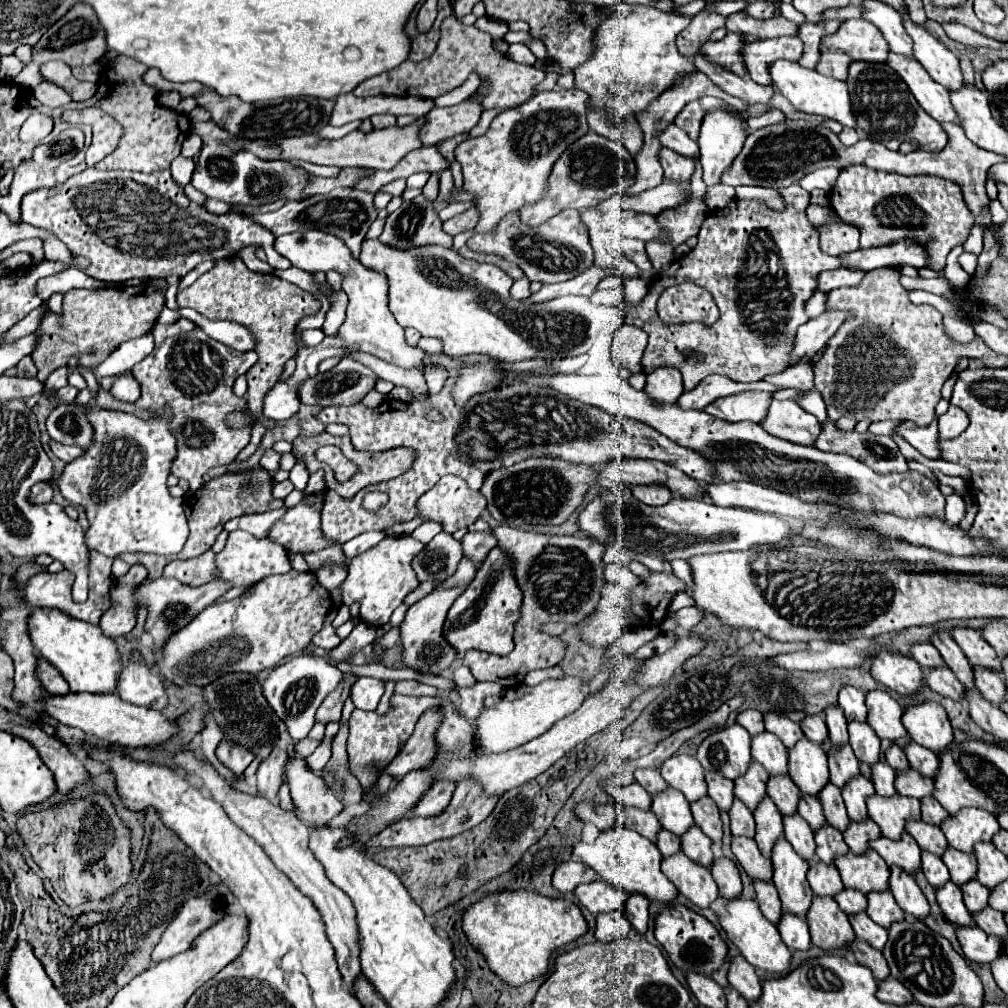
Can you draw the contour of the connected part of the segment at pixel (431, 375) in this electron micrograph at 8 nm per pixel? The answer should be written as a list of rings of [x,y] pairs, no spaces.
[[[436,368],[434,372],[426,372],[428,376],[426,376],[426,380],[428,380],[428,390],[430,390],[430,394],[436,394],[436,392],[440,392],[440,388],[444,386],[444,382],[446,382],[446,378],[448,378],[448,374],[442,370],[442,368]]]

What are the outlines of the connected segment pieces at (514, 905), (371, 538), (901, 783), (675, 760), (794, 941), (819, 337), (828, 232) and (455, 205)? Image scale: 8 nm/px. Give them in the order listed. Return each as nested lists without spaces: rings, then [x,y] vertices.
[[[500,892],[472,904],[462,918],[468,940],[486,956],[488,966],[512,986],[544,976],[552,954],[586,934],[588,924],[580,908],[570,900],[546,898],[536,892]]]
[[[368,530],[368,532],[362,532],[358,534],[356,538],[348,540],[344,544],[344,554],[346,556],[358,556],[358,554],[364,554],[368,550],[372,550],[380,540],[384,540],[384,532],[382,530]]]
[[[908,768],[908,770],[896,774],[896,790],[902,796],[918,798],[918,800],[924,800],[928,796],[934,796],[934,792],[936,792],[934,780],[916,774],[914,768]]]
[[[680,754],[668,758],[662,768],[662,778],[676,790],[680,790],[688,802],[696,802],[706,796],[706,782],[704,782],[704,768],[694,756]]]
[[[784,912],[776,928],[778,928],[784,944],[790,950],[808,950],[812,946],[812,940],[808,936],[808,924],[806,924],[806,920]]]
[[[824,312],[818,318],[802,324],[794,338],[790,364],[808,362],[836,334],[842,322],[844,322],[844,312]]]
[[[828,206],[828,222],[816,226],[820,234],[820,250],[832,256],[853,252],[860,248],[860,232],[856,226],[842,222],[834,208]]]
[[[452,202],[452,204],[448,204],[448,206],[444,206],[444,208],[440,210],[440,218],[442,218],[442,220],[448,220],[448,218],[452,218],[452,216],[464,212],[464,210],[468,210],[470,206],[472,206],[472,204],[468,204],[468,202]]]

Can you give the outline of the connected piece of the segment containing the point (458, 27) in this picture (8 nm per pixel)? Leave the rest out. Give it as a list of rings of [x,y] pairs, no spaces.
[[[454,15],[446,18],[441,25],[441,36],[436,52],[422,62],[406,60],[398,68],[384,72],[380,76],[372,76],[358,84],[352,94],[354,96],[376,96],[376,94],[392,94],[392,96],[420,96],[420,98],[436,98],[446,94],[466,82],[470,72],[476,72],[482,82],[488,82],[488,92],[478,96],[478,102],[484,110],[490,108],[516,108],[530,100],[536,94],[536,86],[546,78],[546,74],[534,66],[516,64],[506,54],[498,52],[492,46],[492,38],[486,32],[480,32],[474,25],[464,25]]]

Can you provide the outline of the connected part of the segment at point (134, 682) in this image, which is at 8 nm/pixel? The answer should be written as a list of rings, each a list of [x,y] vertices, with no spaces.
[[[138,650],[130,654],[128,664],[124,664],[124,668],[120,670],[116,690],[124,702],[136,706],[152,710],[162,710],[166,706],[166,692],[162,680],[150,672]]]

